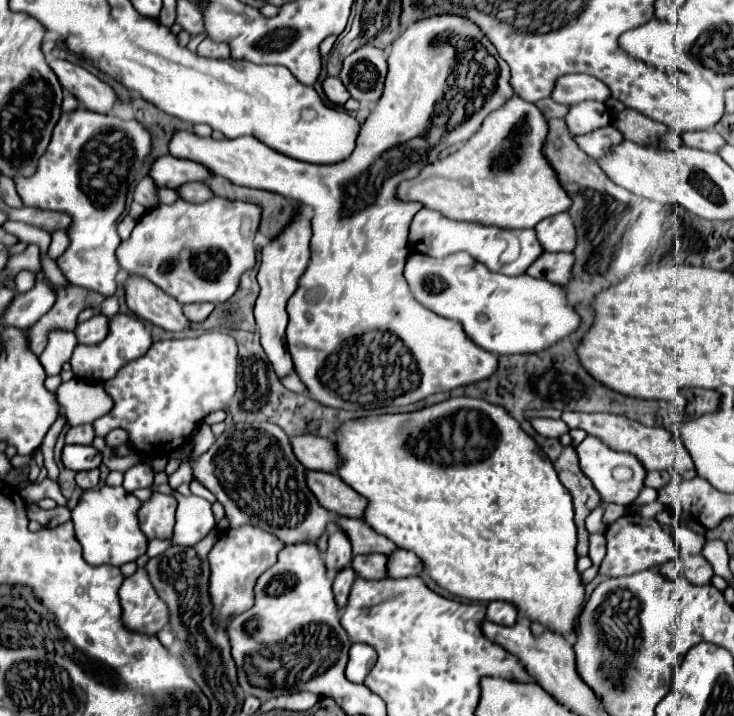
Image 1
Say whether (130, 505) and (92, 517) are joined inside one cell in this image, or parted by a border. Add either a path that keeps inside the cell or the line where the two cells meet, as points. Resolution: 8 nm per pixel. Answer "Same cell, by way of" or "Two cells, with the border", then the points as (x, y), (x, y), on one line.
Same cell, by way of (110, 505)

